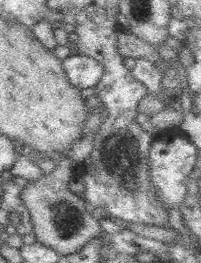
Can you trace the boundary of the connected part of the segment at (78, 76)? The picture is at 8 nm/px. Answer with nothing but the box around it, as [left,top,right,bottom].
[62,54,103,91]

